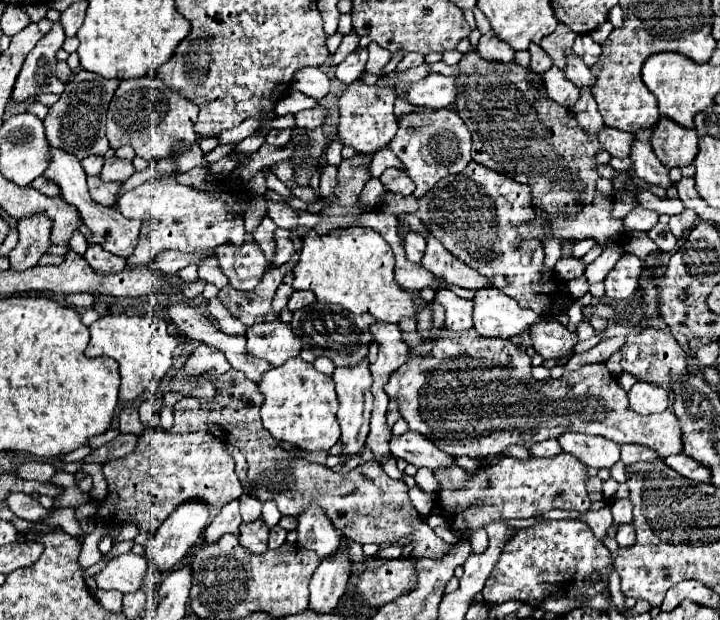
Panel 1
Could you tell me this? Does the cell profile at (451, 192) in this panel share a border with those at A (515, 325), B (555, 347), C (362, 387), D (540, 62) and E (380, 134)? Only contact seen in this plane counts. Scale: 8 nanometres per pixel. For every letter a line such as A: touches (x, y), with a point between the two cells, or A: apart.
A: touches (515, 300)
B: touches (548, 317)
C: apart
D: apart
E: apart

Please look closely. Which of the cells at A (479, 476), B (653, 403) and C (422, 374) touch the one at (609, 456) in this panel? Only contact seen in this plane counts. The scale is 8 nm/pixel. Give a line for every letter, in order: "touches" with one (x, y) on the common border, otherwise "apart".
A: touches (575, 457)
B: apart
C: touches (590, 434)

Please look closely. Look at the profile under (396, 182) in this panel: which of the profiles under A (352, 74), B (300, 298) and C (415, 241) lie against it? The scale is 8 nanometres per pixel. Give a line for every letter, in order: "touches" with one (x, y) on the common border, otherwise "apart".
A: apart
B: apart
C: apart

